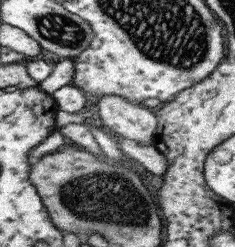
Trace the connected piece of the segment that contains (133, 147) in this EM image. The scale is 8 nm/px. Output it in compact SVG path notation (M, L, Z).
M130 139L118 141L123 152L125 152L128 157L140 162L146 171L159 176L167 174L169 158L165 154L162 154L153 144L150 146L142 146Z

